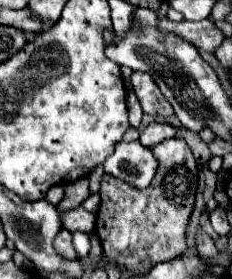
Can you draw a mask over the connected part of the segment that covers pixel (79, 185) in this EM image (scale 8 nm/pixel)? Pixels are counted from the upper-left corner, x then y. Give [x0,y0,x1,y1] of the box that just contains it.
[56,177,90,213]

